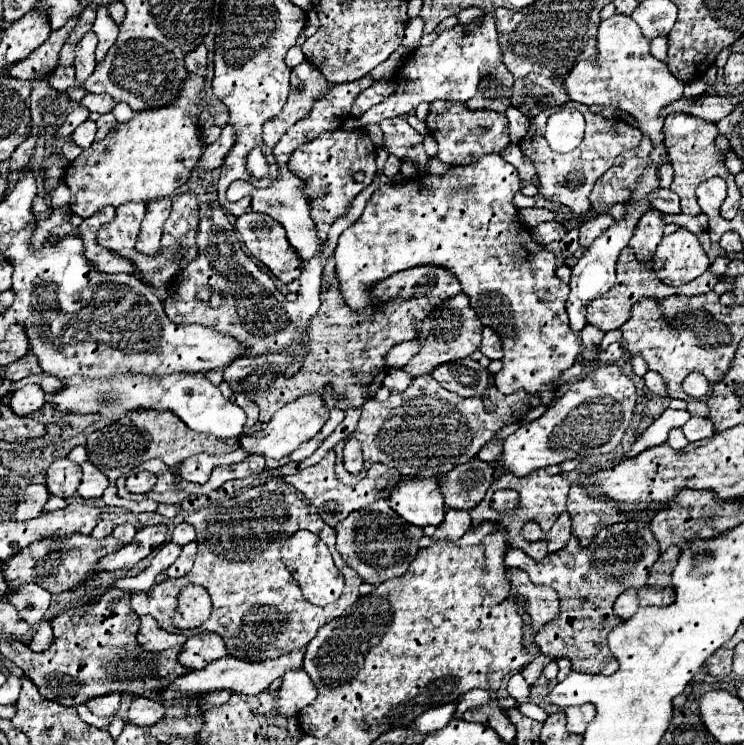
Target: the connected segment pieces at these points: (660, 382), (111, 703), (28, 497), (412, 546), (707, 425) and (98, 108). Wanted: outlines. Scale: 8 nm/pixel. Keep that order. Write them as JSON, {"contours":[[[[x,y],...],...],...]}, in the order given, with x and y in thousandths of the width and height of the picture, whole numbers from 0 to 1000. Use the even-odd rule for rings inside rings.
{"contours":[[[[871,498],[871,501],[866,503],[866,511],[868,511],[868,519],[871,519],[876,528],[882,528],[882,530],[895,530],[895,514],[892,514],[892,509],[890,509],[884,501]]],[[[145,930],[145,933],[137,933],[137,936],[121,938],[116,946],[132,962],[153,960],[159,954],[159,946],[161,946],[161,930]]],[[[38,651],[24,681],[22,681],[22,689],[16,691],[19,699],[38,699],[38,697],[46,697],[48,691],[56,689],[59,683],[59,675],[65,672],[67,662],[59,651]]],[[[511,670],[500,675],[495,683],[476,686],[468,697],[457,699],[452,707],[452,737],[465,750],[465,756],[492,780],[500,785],[511,785],[527,774],[543,772],[548,766],[548,758],[562,742],[562,726],[570,718],[567,707],[551,705],[543,699],[519,670]]],[[[927,560],[917,576],[925,592],[941,592],[941,589],[952,589],[960,584],[960,570],[949,560]]],[[[118,125],[116,133],[110,133],[110,141],[118,146],[118,149],[129,149],[129,152],[148,152],[156,141],[156,136],[151,136],[145,128],[126,128],[126,125]]]]}

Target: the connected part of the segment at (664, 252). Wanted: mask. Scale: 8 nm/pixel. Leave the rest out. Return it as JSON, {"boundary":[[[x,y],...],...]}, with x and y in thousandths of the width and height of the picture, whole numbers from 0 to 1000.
{"boundary":[[[914,307],[890,321],[879,340],[876,361],[890,380],[903,385],[919,383],[954,358],[954,348],[941,332],[935,315]]]}

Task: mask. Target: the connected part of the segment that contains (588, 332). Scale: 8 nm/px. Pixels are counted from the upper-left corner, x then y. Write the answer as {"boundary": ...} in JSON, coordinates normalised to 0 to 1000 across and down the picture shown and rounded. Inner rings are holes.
{"boundary":[[[788,436],[782,444],[780,444],[780,455],[782,455],[782,463],[790,466],[790,468],[801,468],[806,463],[812,452],[812,444],[806,444],[804,439],[796,439],[796,436]]]}

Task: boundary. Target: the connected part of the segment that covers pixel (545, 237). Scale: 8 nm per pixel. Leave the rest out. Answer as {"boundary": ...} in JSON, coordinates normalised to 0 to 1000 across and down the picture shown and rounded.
{"boundary":[[[726,299],[720,305],[715,305],[715,315],[720,315],[720,326],[742,326],[742,323],[753,323],[763,310],[753,302],[753,299]]]}

